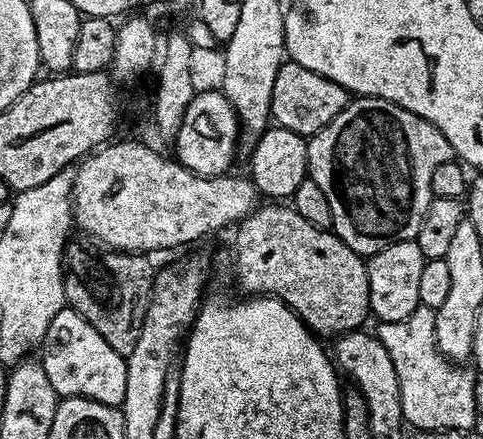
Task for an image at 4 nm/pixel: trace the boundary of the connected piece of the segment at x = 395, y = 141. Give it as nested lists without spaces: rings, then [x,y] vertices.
[[[355,96],[350,104],[319,133],[309,138],[308,177],[320,186],[332,207],[332,231],[352,251],[379,253],[397,241],[413,241],[431,203],[432,171],[454,157],[454,149],[442,132],[420,115],[379,97]]]

